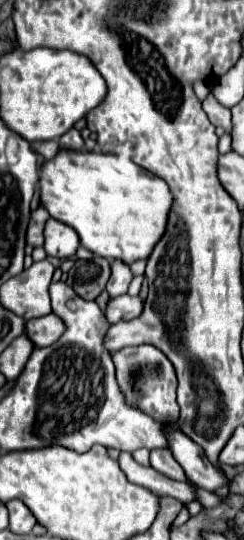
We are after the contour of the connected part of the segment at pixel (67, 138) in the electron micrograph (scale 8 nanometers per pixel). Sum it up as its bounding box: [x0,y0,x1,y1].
[60,129,84,151]

